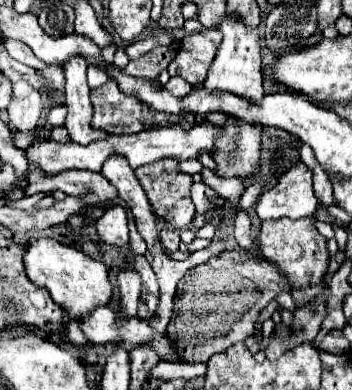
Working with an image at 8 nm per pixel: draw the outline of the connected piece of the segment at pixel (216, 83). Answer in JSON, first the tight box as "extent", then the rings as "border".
{"extent":[204,18,264,102],"border":[[[224,18],[216,26],[222,34],[224,40],[218,48],[216,60],[208,72],[208,78],[204,82],[204,88],[210,92],[226,92],[226,94],[236,94],[240,98],[246,98],[250,102],[258,102],[264,98],[264,88],[262,88],[262,74],[260,74],[260,28],[248,28],[236,18]]]}

